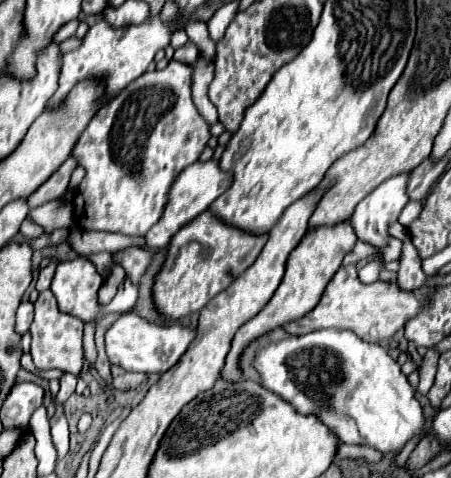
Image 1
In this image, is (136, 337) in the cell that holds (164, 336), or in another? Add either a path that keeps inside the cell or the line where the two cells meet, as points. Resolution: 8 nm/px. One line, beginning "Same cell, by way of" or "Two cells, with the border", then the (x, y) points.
Same cell, by way of (137, 331)

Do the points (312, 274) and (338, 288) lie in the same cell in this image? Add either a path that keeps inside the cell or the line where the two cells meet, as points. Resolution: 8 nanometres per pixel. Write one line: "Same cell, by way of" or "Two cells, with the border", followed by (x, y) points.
Two cells, with the border (284, 328), (285, 325), (297, 319), (302, 319), (315, 309), (327, 285), (331, 282), (333, 275), (337, 273), (342, 265)

